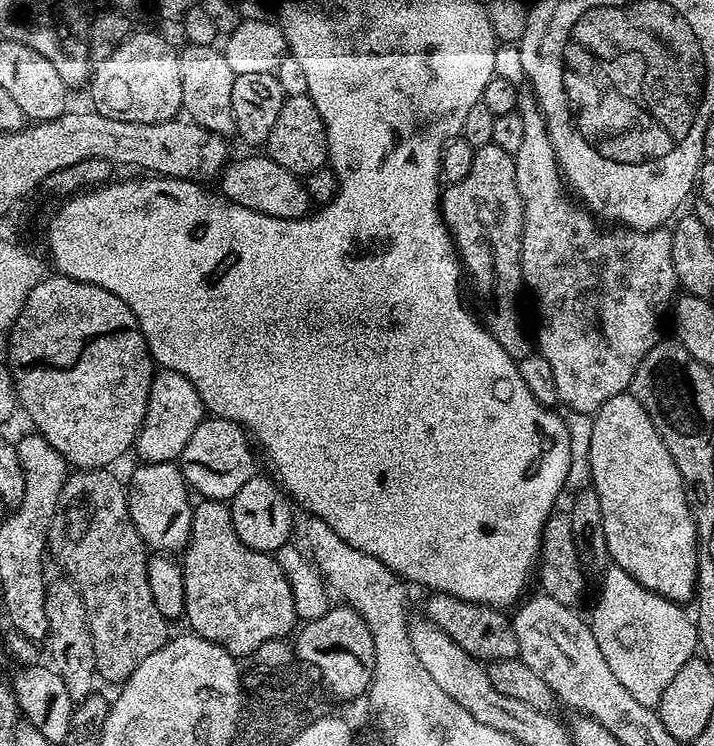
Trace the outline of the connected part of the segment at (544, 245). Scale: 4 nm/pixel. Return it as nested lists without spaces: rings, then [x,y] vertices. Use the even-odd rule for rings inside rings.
[[[521,91],[516,111],[522,118],[522,146],[514,153],[516,158],[516,181],[518,182],[518,194],[522,194],[524,203],[524,233],[522,234],[522,250],[520,261],[524,271],[524,283],[536,295],[540,303],[540,340],[538,336],[538,350],[550,362],[550,370],[554,370],[554,386],[556,387],[557,401],[576,412],[588,412],[594,414],[610,398],[625,395],[631,389],[632,379],[642,362],[642,358],[653,346],[661,343],[660,323],[665,323],[665,313],[671,309],[674,297],[678,292],[676,275],[674,274],[674,258],[672,257],[672,234],[667,227],[661,226],[651,230],[625,230],[620,226],[612,226],[609,232],[603,232],[596,225],[597,217],[573,193],[566,183],[564,173],[560,171],[560,163],[556,161],[556,151],[550,142],[548,127],[544,116],[540,113],[540,104],[531,91]]]

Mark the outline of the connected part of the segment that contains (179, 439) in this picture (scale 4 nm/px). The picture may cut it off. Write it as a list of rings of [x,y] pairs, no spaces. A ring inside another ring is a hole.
[[[169,368],[157,371],[150,382],[146,414],[134,445],[135,455],[140,455],[139,459],[145,464],[170,464],[179,461],[182,450],[186,450],[186,442],[190,442],[190,434],[198,430],[205,418],[204,403],[190,378]]]

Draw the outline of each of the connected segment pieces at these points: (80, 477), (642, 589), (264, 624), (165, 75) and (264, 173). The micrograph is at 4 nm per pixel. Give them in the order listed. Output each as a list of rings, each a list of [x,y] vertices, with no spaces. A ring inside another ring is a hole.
[[[80,470],[69,475],[60,495],[52,524],[48,528],[47,551],[64,567],[63,575],[76,585],[82,594],[86,614],[90,622],[90,638],[94,638],[94,658],[96,675],[101,681],[109,680],[115,686],[123,685],[125,680],[138,670],[138,665],[150,658],[154,650],[170,639],[169,621],[154,606],[154,594],[150,594],[148,581],[149,553],[144,539],[138,534],[128,509],[128,493],[123,483],[119,484],[108,470]]]
[[[608,566],[602,575],[604,585],[600,588],[600,601],[590,615],[598,650],[602,650],[602,658],[606,658],[610,670],[614,670],[614,678],[618,678],[642,706],[655,709],[666,686],[670,686],[670,678],[674,678],[697,651],[693,617],[687,616],[677,601],[646,590],[646,586],[630,578],[626,570]]]
[[[201,499],[193,507],[190,538],[182,553],[186,590],[184,613],[186,621],[188,620],[189,626],[192,627],[189,629],[202,639],[222,646],[237,658],[251,657],[253,652],[258,650],[258,646],[270,639],[285,639],[289,635],[287,632],[291,633],[298,624],[295,612],[298,596],[297,593],[292,593],[292,584],[284,577],[276,559],[275,555],[250,550],[250,546],[246,546],[242,538],[238,538],[238,530],[234,530],[232,521],[232,510],[227,503]]]
[[[133,31],[106,62],[95,65],[90,76],[91,88],[91,107],[106,118],[147,124],[175,120],[183,109],[182,70],[177,49],[172,49],[156,32]]]
[[[266,154],[244,156],[241,160],[229,159],[224,165],[224,171],[218,177],[219,184],[219,195],[238,206],[246,206],[246,210],[254,210],[258,214],[299,220],[310,212],[310,201],[303,179],[290,170],[282,170],[282,166],[278,166],[278,162],[274,162]]]

